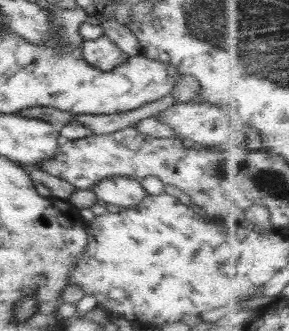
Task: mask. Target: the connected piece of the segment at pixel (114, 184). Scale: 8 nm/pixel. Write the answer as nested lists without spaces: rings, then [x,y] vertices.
[[[109,177],[101,179],[92,187],[98,199],[117,207],[135,207],[145,199],[147,191],[141,186],[141,181],[133,177]]]

